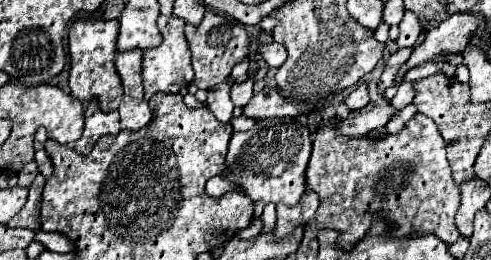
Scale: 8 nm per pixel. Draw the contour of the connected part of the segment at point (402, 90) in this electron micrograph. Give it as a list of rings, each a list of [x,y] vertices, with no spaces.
[[[404,82],[404,84],[400,84],[396,96],[390,100],[390,106],[392,106],[394,110],[400,110],[400,108],[404,108],[406,104],[412,102],[412,96],[414,96],[414,94],[412,94],[412,82]]]

